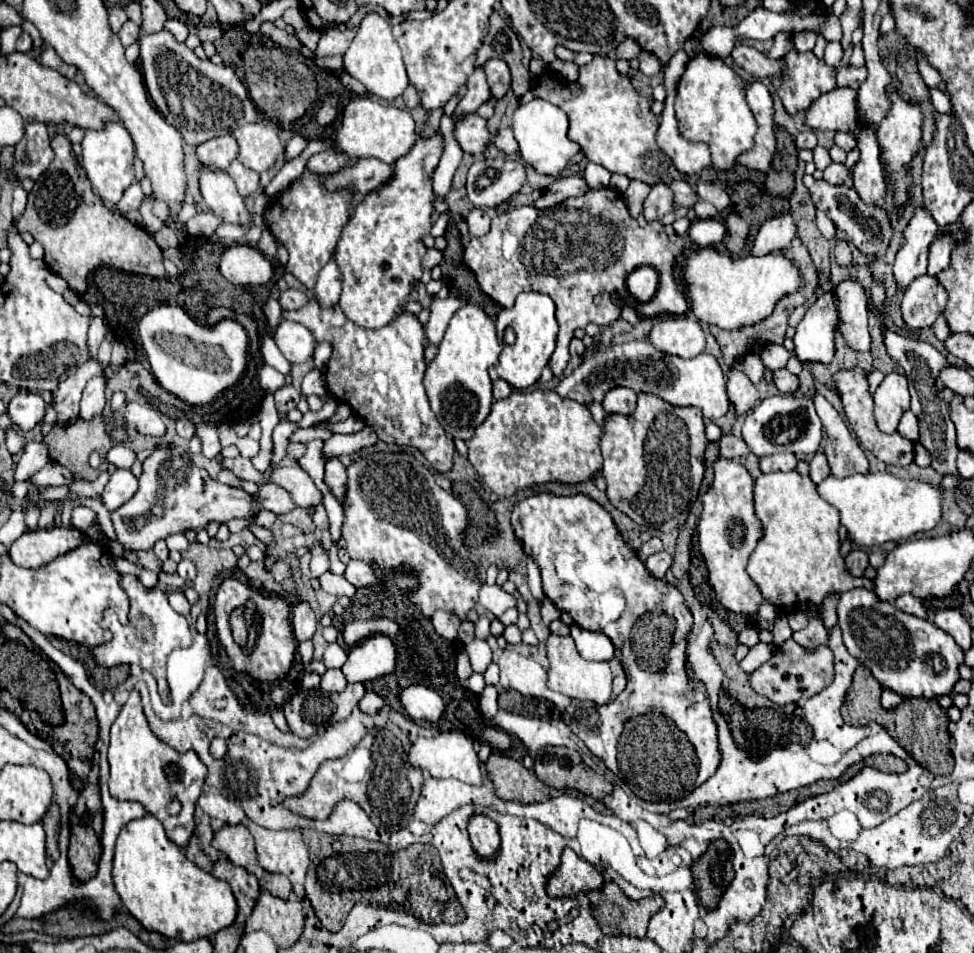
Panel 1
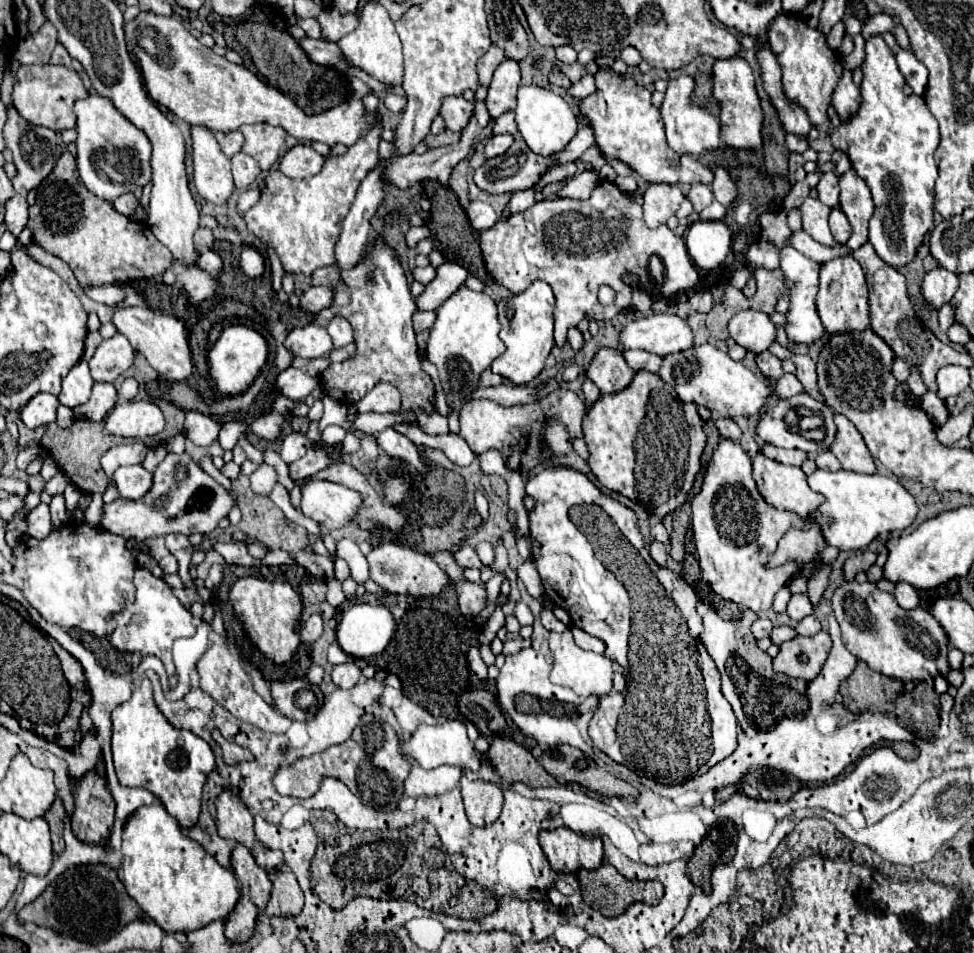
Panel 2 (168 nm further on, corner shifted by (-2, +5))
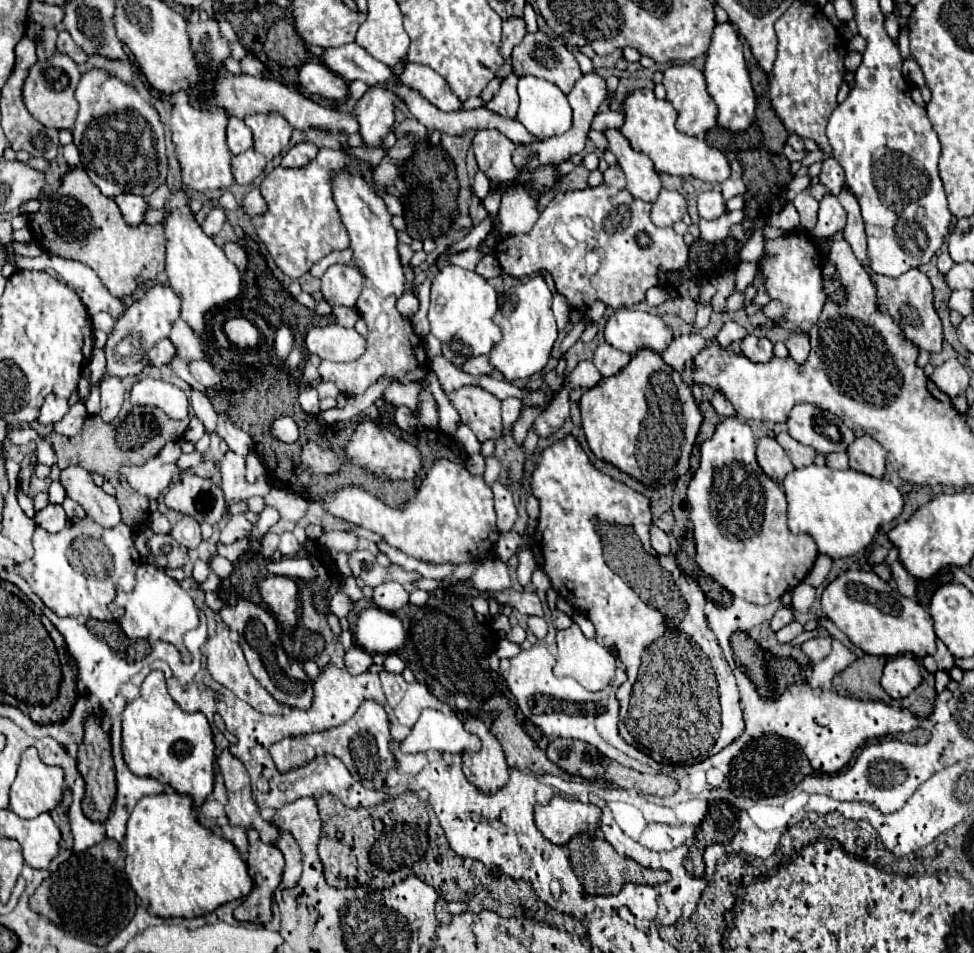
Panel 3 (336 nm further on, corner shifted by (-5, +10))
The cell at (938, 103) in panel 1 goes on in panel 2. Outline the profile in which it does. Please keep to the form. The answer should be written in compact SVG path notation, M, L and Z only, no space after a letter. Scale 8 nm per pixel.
M890 32L884 34L884 40L890 46L890 50L894 52L894 58L898 62L898 68L900 68L906 84L914 90L914 94L922 94L924 88L926 88L926 82L928 82L928 70L926 70L926 66L912 52L902 50L898 46L896 38Z

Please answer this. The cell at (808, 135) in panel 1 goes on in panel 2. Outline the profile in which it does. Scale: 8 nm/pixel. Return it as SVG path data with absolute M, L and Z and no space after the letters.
M788 134L788 136L786 136L786 148L788 148L790 152L798 152L798 154L802 154L804 150L808 150L808 142L806 142L806 138Z

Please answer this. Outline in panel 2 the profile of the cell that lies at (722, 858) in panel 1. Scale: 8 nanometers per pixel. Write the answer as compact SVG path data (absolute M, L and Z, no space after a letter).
M720 820L716 826L710 828L710 832L702 840L702 844L696 846L692 858L688 860L686 874L706 894L712 890L710 870L714 868L714 864L730 862L734 858L736 842L738 842L736 826L730 820Z

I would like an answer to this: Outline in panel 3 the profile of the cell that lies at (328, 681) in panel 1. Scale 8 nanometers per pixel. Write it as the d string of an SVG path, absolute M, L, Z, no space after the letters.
M353 645L353 647L345 653L345 667L347 667L347 671L349 671L351 675L361 675L361 673L365 673L371 665L373 665L371 653L363 651L363 649L357 647L357 645Z

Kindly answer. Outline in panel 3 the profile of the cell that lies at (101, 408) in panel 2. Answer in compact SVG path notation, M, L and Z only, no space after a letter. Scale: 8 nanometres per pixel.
M107 377L105 387L101 389L101 415L105 421L113 421L123 405L125 399L125 387L119 377Z

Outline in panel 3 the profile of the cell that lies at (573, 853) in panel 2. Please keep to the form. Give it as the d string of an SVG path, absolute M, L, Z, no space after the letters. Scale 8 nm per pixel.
M559 795L553 797L547 805L535 807L537 829L545 839L559 847L567 845L575 835L589 835L593 839L599 827L599 815L599 807Z

